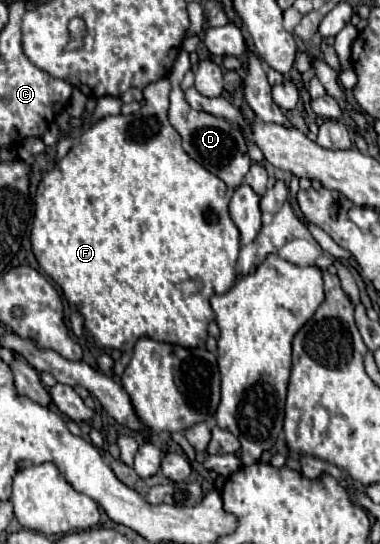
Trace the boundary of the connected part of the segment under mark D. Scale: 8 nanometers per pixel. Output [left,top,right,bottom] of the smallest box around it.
[169,48,251,188]

